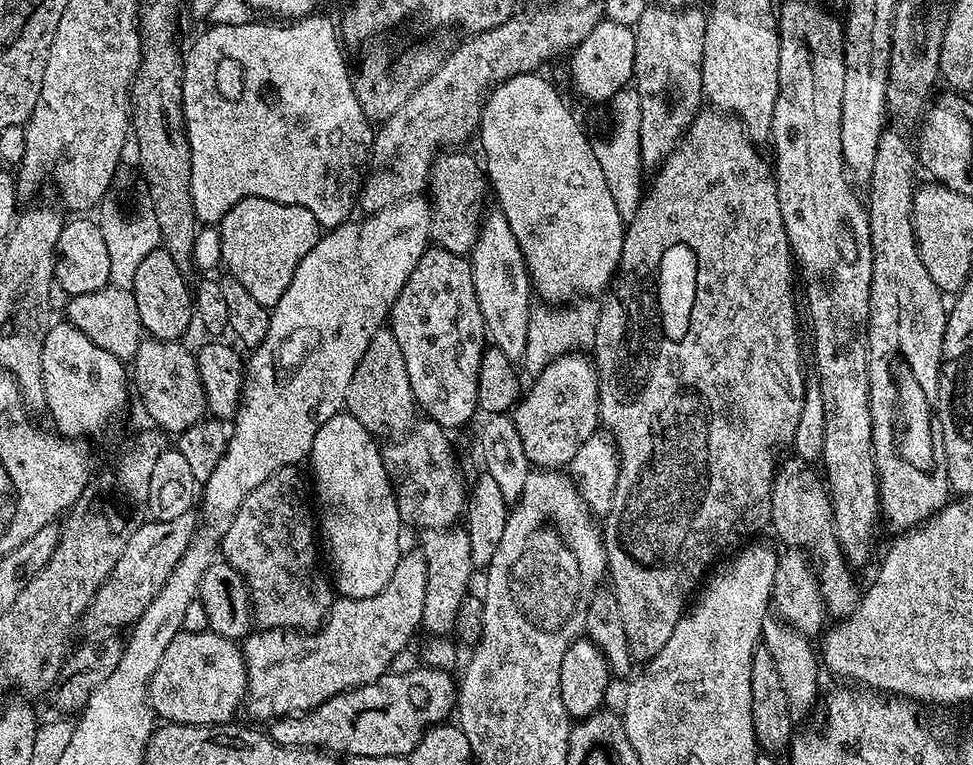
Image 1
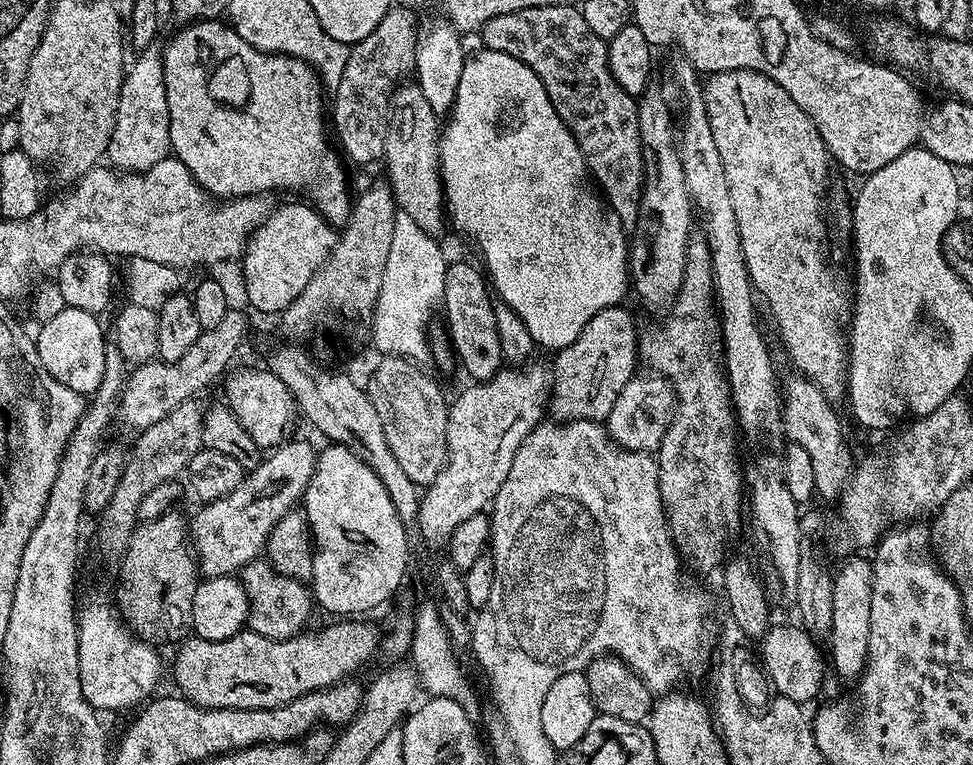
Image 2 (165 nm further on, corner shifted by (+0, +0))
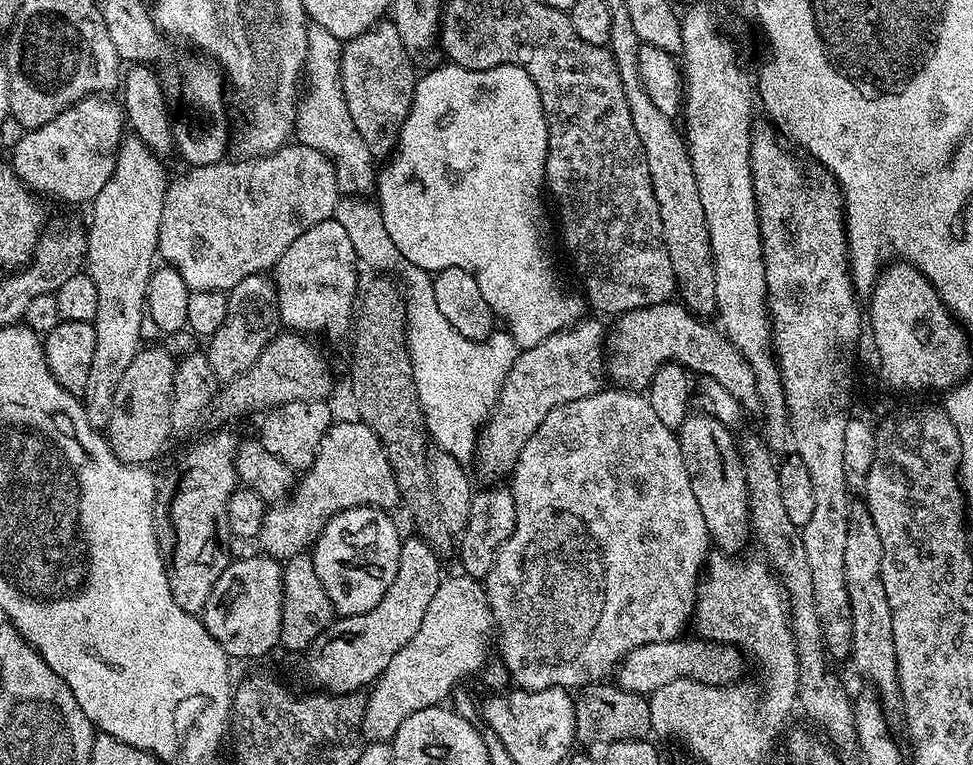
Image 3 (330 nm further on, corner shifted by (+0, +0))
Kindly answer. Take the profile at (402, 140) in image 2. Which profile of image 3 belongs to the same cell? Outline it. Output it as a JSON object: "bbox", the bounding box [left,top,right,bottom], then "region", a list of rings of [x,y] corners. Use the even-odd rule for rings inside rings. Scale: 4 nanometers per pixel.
{"bbox":[341,22,418,158],"region":[[[380,22],[366,29],[347,41],[341,50],[342,93],[346,96],[347,109],[357,133],[376,158],[387,157],[395,149],[400,128],[408,117],[418,79],[418,71],[412,64],[416,65],[391,22]]]}

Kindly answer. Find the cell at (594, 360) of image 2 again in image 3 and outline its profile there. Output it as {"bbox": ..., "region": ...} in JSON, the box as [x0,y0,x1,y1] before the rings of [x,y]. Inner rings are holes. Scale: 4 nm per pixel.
{"bbox":[606,302,761,414],"region":[[[669,302],[646,306],[638,310],[619,313],[613,320],[616,321],[613,322],[612,328],[610,324],[610,331],[606,336],[606,376],[607,379],[609,376],[616,383],[613,385],[624,390],[647,389],[648,383],[654,378],[657,368],[661,364],[673,360],[693,373],[700,372],[701,377],[709,376],[718,382],[722,382],[722,386],[726,386],[726,390],[730,390],[730,394],[734,394],[734,398],[738,398],[743,409],[748,411],[749,408],[755,414],[761,411],[754,371],[751,370],[746,358],[742,358],[738,346],[734,346],[734,342],[729,340],[719,327],[713,326],[711,328],[708,322],[693,316],[683,303]]]}

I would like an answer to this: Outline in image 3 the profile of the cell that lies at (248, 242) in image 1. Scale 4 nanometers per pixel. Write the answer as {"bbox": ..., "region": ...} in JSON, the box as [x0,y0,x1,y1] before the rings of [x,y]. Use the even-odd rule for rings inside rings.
{"bbox":[274,218,358,340],"region":[[[326,218],[322,222],[312,224],[310,230],[306,230],[306,234],[294,238],[294,242],[290,242],[290,250],[286,250],[286,254],[282,254],[282,258],[277,262],[274,269],[274,279],[276,282],[276,293],[278,294],[278,314],[280,315],[280,323],[285,329],[301,334],[312,334],[308,332],[325,332],[332,340],[340,340],[349,335],[350,329],[354,324],[354,309],[358,304],[358,288],[356,292],[356,268],[358,269],[358,261],[354,254],[354,246],[347,236],[345,228],[334,218]]]}

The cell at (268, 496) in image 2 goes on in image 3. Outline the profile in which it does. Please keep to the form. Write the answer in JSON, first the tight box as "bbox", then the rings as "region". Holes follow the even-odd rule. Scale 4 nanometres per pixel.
{"bbox":[258,419,401,562],"region":[[[337,419],[330,425],[320,443],[320,453],[316,455],[314,463],[297,479],[290,498],[273,503],[265,511],[264,521],[260,523],[258,543],[264,547],[261,549],[267,555],[286,562],[292,556],[307,553],[320,537],[324,523],[334,514],[347,508],[370,504],[373,508],[392,510],[395,504],[401,503],[398,482],[390,470],[390,462],[386,458],[386,450],[382,446],[378,434],[374,434],[374,430],[370,430],[370,426],[366,426],[359,419],[351,419]]]}

